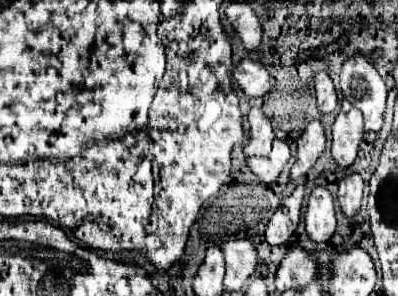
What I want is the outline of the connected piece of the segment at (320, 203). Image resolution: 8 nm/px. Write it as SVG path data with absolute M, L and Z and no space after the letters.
M315 187L305 213L305 231L309 239L315 243L327 243L335 233L335 225L337 221L331 193L325 187Z

